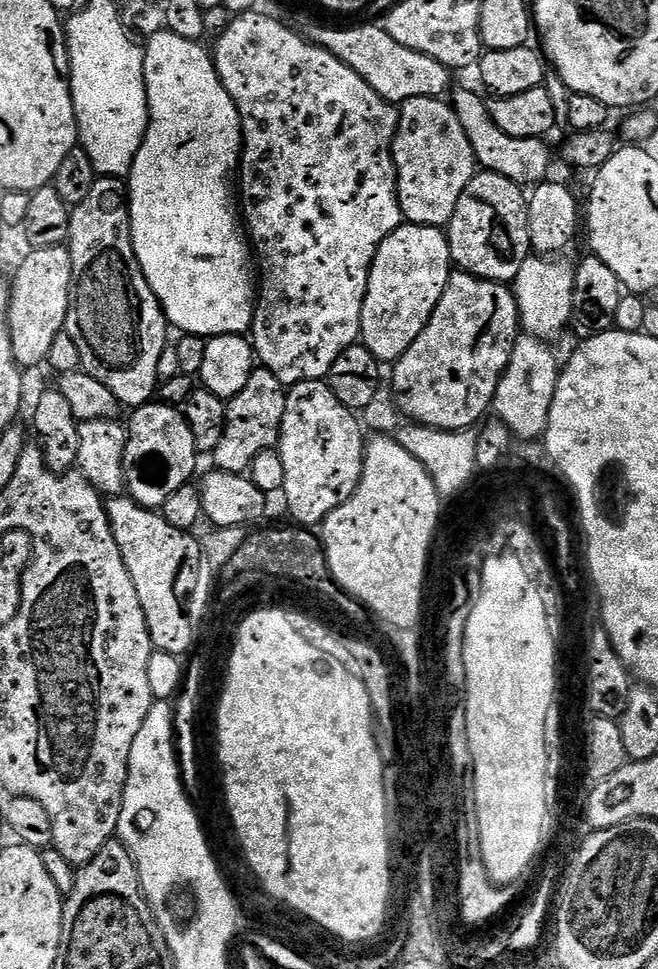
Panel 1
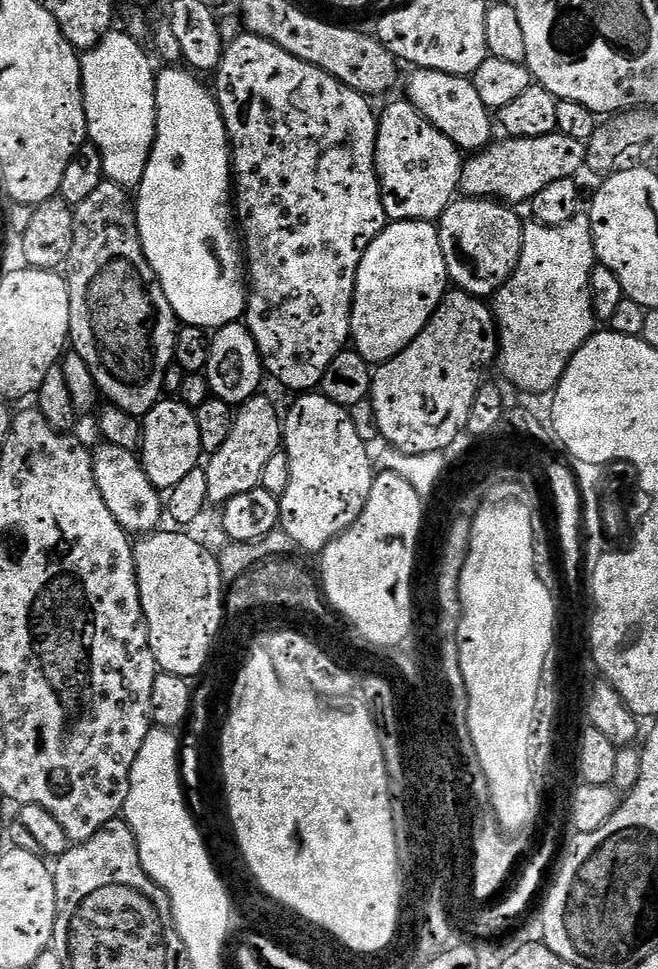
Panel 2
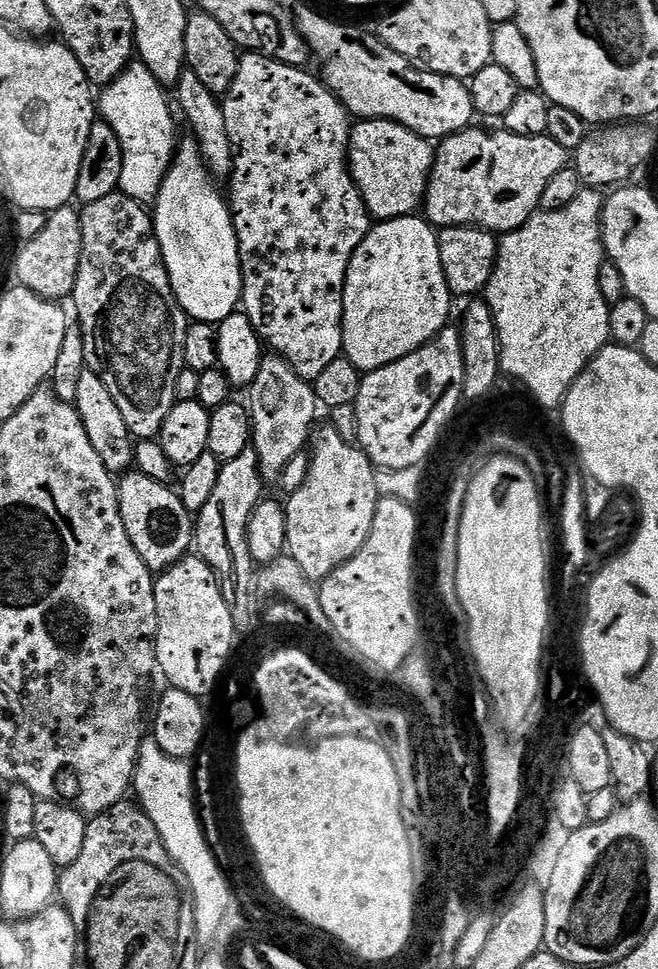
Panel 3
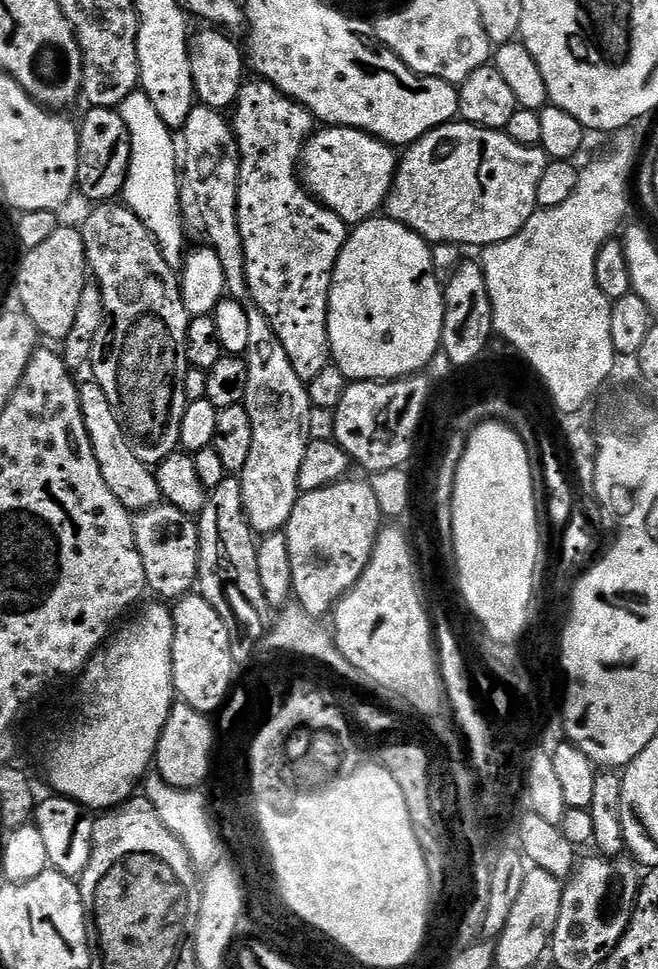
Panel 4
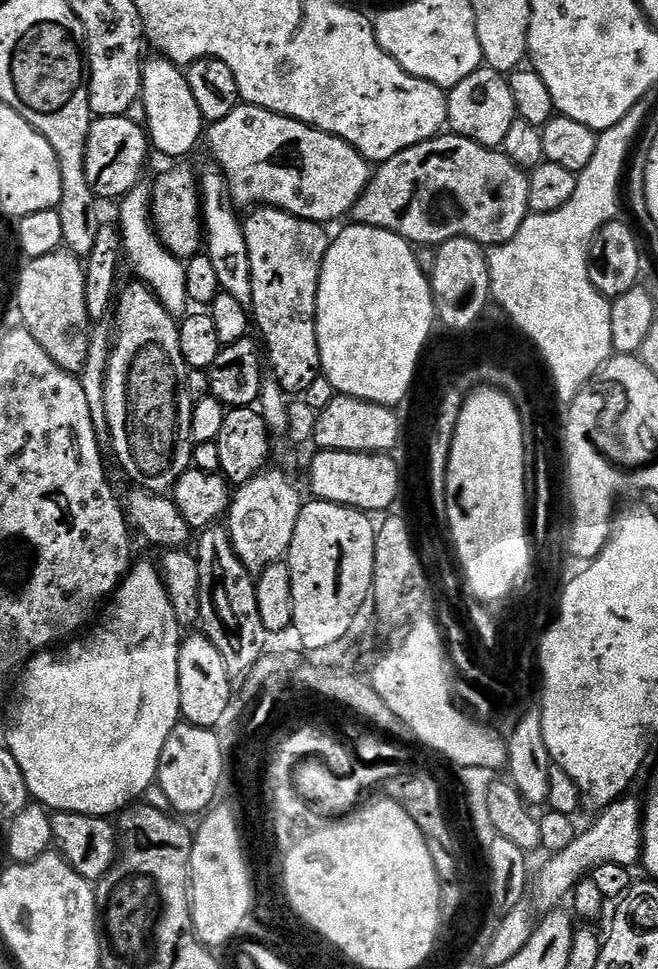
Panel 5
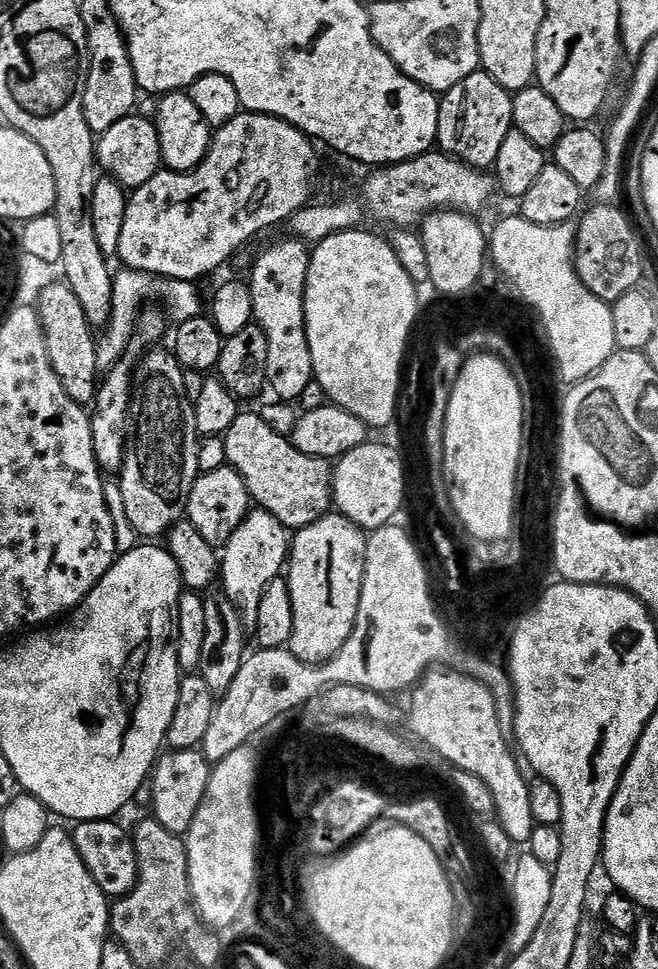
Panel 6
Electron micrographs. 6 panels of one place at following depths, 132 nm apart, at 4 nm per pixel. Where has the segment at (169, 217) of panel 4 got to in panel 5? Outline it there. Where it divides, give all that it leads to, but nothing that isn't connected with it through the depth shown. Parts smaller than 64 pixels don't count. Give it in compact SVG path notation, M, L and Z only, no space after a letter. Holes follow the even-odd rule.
M138 186L130 190L119 201L120 239L124 241L124 256L126 264L136 271L135 279L143 282L159 296L160 301L166 306L166 310L173 316L180 318L189 311L188 308L188 272L185 261L178 257L166 247L160 239L157 229L154 227L152 214L152 197L154 195L151 187Z

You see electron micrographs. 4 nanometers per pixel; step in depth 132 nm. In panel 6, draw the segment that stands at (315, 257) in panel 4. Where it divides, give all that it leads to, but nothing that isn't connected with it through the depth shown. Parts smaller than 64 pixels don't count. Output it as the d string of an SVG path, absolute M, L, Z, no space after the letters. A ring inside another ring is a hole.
M287 238L280 240L273 248L268 248L251 265L252 280L250 287L252 290L252 301L254 310L252 318L255 324L266 334L266 346L268 347L268 357L266 358L266 374L268 375L267 387L272 388L273 397L284 402L299 401L302 390L310 386L312 381L312 359L310 358L310 342L306 338L306 274L310 270L312 253L309 245L299 238Z

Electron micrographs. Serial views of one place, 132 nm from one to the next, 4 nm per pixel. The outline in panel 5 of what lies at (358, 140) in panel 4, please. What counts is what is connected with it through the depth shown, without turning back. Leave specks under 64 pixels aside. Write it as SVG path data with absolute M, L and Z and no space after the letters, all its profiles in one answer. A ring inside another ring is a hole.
M243 102L230 110L226 118L207 129L206 144L212 147L217 162L221 164L217 165L228 179L228 195L237 209L248 210L253 206L285 208L298 218L313 220L316 224L325 226L331 225L331 220L340 220L351 213L374 171L370 161L358 154L358 150L350 146L350 142L289 116Z

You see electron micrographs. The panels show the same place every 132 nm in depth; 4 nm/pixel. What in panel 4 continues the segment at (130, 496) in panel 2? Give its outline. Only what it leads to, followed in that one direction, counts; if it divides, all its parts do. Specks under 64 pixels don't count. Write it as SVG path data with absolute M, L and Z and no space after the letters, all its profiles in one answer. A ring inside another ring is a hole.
M158 503L135 517L134 538L138 554L142 554L149 593L157 592L161 601L175 602L197 587L200 575L200 529L193 517L170 503Z

